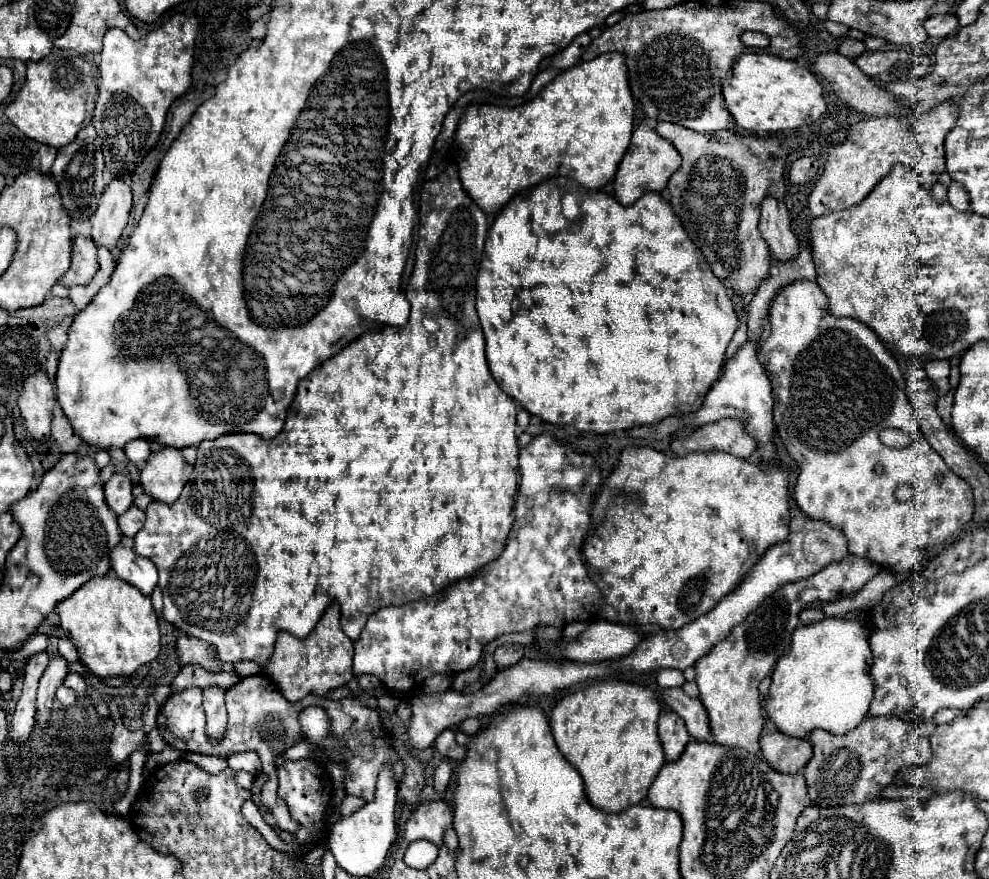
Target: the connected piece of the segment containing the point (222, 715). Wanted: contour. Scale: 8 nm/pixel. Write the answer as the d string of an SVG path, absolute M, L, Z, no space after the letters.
M209 687L203 691L203 707L207 713L207 739L219 741L227 729L227 709L225 709L225 689Z

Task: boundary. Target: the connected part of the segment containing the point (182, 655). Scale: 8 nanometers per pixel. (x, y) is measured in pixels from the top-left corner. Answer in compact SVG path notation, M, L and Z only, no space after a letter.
M181 635L177 639L177 657L181 665L201 665L209 671L221 671L215 647L189 635Z

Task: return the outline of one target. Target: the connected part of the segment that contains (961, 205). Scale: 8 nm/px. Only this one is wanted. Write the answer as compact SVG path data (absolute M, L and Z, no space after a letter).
M951 183L951 185L949 185L947 199L949 199L949 203L951 203L955 209L969 209L969 195L967 195L965 187L959 185L959 183Z

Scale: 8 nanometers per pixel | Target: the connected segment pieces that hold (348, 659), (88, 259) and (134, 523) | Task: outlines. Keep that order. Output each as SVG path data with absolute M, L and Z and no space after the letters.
M331 603L307 639L279 633L275 651L265 665L265 673L271 675L287 701L301 701L309 693L327 697L329 691L345 687L353 679L353 641L343 633L339 617L339 603Z
M79 235L73 239L71 247L71 269L59 277L59 285L75 287L75 285L89 285L99 269L97 263L97 247L91 239Z
M135 505L129 507L129 511L125 511L123 515L119 515L119 527L123 531L125 537L133 537L145 523L145 511L137 509Z

